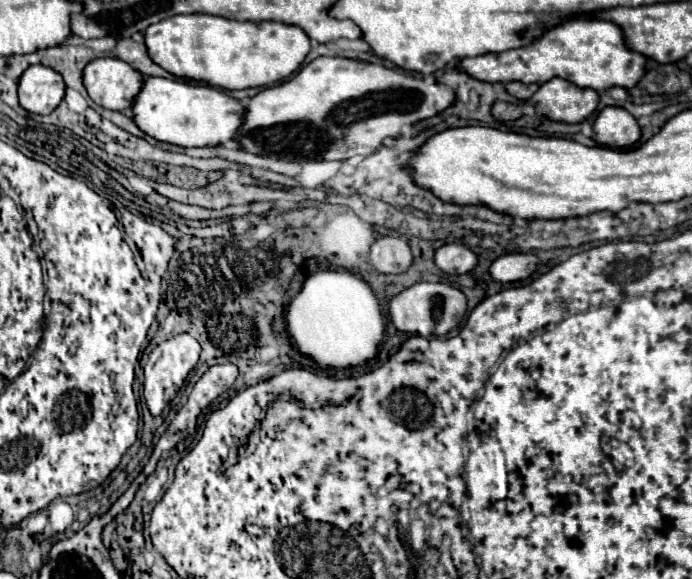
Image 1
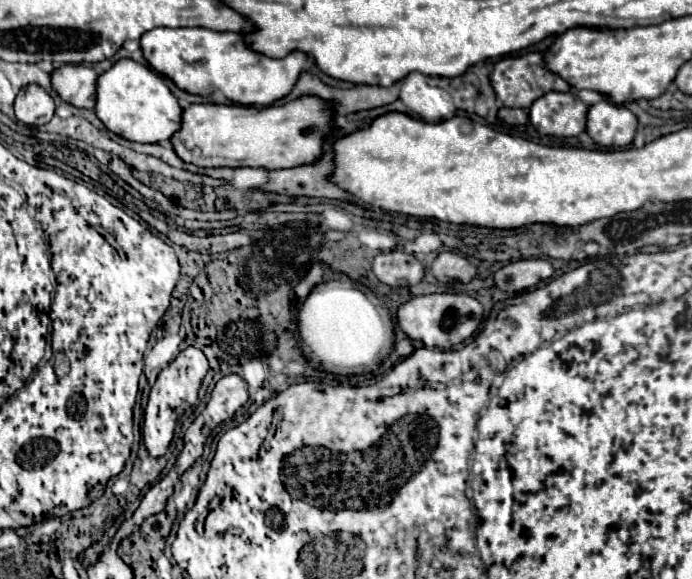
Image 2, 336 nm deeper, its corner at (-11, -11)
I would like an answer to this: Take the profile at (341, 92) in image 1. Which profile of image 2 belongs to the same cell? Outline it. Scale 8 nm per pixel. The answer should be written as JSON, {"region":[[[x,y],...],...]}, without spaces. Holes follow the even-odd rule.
{"region":[[[299,97],[287,105],[269,107],[193,103],[183,109],[183,127],[171,135],[169,143],[179,159],[197,167],[289,169],[321,155],[323,139],[333,133],[329,119],[327,103],[317,97]]]}

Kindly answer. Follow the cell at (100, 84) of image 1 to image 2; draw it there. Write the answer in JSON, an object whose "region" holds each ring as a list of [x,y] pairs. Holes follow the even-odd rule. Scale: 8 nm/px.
{"region":[[[61,65],[51,73],[51,87],[59,97],[75,107],[95,107],[97,73],[85,65]]]}

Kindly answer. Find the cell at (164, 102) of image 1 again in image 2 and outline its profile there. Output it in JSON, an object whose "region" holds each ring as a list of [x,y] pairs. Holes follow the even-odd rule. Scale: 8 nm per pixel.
{"region":[[[119,59],[107,71],[99,75],[95,113],[107,131],[137,143],[169,141],[169,137],[181,127],[181,107],[165,81],[149,67],[133,61]]]}

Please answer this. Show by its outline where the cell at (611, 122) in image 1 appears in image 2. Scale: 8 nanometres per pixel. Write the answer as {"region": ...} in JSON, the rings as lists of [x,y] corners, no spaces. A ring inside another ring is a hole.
{"region":[[[599,101],[587,111],[587,133],[603,147],[627,147],[637,131],[637,117],[611,101]]]}

